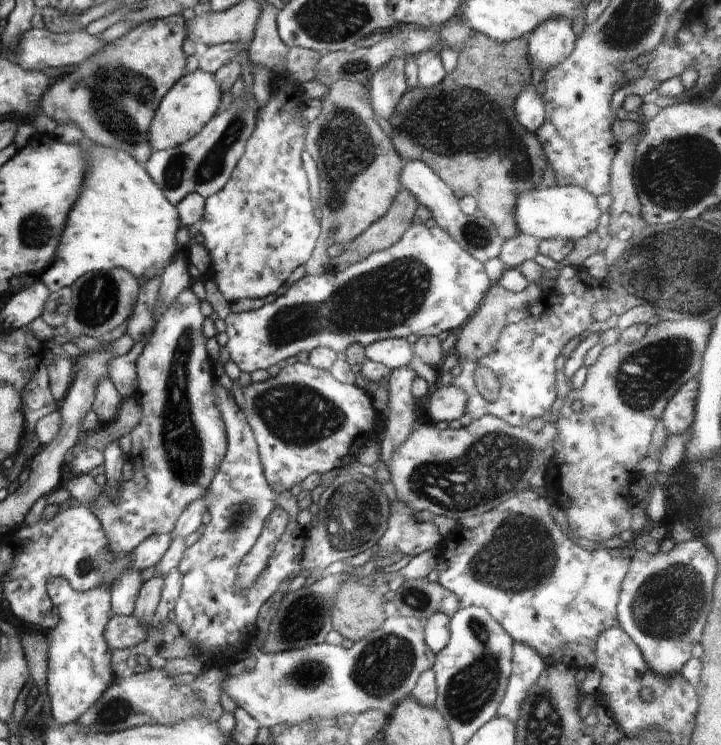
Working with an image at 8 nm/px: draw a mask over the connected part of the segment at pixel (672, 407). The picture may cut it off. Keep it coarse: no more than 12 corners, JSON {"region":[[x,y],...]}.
{"region":[[688,380],[661,415],[668,435],[693,424],[697,385]]}

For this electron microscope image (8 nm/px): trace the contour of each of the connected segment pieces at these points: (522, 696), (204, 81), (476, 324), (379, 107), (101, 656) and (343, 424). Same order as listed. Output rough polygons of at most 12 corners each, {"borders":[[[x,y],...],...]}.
{"borders":[[[513,644],[512,673],[496,717],[516,726],[546,662]],[[197,69],[162,98],[152,151],[178,147],[222,108],[214,75]],[[493,282],[477,312],[458,330],[460,360],[485,358],[506,315],[541,298],[530,284],[512,293]],[[404,59],[369,82],[373,114],[388,121],[406,93]],[[48,582],[48,695],[58,725],[116,680],[110,587]],[[289,361],[243,388],[268,485],[347,468],[371,396]]]}

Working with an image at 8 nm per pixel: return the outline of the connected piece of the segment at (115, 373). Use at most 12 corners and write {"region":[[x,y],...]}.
{"region":[[149,335],[108,363],[122,398],[136,396],[137,359]]}

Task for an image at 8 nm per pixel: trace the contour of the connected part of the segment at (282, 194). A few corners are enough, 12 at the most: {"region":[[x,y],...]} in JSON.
{"region":[[274,73],[196,226],[230,304],[315,250],[298,79]]}

